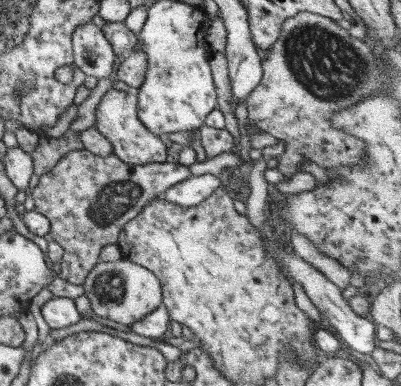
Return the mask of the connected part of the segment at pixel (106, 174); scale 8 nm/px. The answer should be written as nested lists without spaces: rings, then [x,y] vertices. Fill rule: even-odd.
[[[84,148],[66,152],[47,173],[39,177],[38,183],[31,191],[33,210],[49,221],[48,235],[62,249],[58,276],[72,285],[83,285],[86,274],[99,262],[99,251],[105,245],[117,243],[118,233],[142,208],[155,197],[161,197],[170,187],[191,177],[188,166],[178,163],[147,163],[130,165],[122,163],[114,154],[106,157],[94,155]]]

